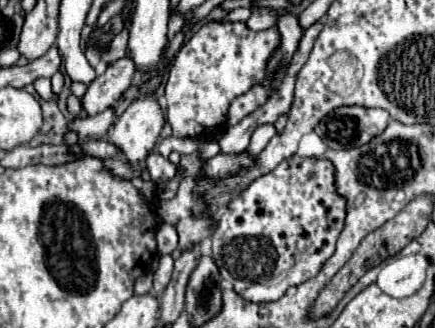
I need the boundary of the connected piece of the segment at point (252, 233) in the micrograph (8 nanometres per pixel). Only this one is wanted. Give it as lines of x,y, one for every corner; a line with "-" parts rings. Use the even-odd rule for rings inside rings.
293,155
283,159
271,173
257,177
245,191
229,201
219,217
219,227
213,233
213,259
221,277
231,281
235,291
253,303
277,301
289,287
301,285
315,277
323,263
333,255
339,233
345,225
345,199
337,195
333,163
327,159

